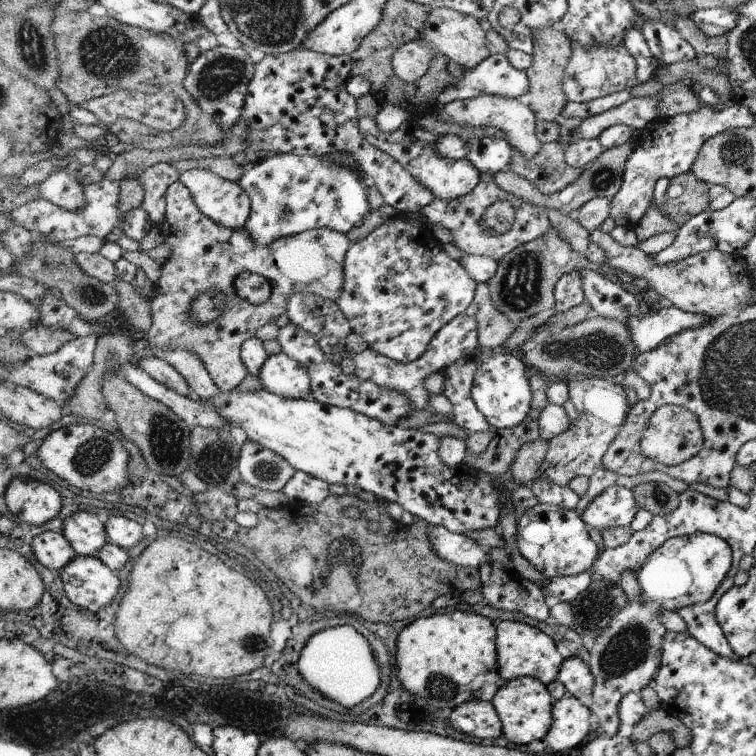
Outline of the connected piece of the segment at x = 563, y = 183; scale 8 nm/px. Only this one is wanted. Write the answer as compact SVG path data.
M558 141L544 143L531 160L514 151L510 170L532 181L541 194L552 195L573 184L584 170L568 166L563 154L564 147Z

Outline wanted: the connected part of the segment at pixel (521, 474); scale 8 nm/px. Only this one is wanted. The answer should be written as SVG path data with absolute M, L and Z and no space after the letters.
M539 437L535 442L527 443L519 450L509 473L514 481L530 486L536 480L538 470L547 454L547 444L546 440Z

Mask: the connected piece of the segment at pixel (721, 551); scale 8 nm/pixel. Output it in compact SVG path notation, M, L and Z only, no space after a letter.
M707 533L674 537L649 556L646 564L635 572L640 594L628 602L610 620L606 629L595 638L589 668L595 679L592 706L598 718L599 733L612 737L620 726L620 702L626 694L651 684L661 669L668 630L659 619L662 610L680 612L697 603L713 599L734 566L732 546L721 537Z

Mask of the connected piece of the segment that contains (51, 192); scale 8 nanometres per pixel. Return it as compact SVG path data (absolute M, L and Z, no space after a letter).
M66 169L52 173L39 188L44 198L63 208L74 211L85 208L85 187L78 182L75 174Z

